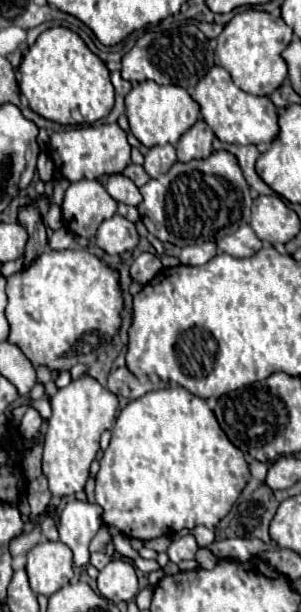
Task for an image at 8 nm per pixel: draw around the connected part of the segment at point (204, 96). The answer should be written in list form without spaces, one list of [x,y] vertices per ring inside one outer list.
[[[213,66],[203,80],[193,88],[193,100],[201,106],[203,120],[211,126],[215,136],[229,144],[261,144],[271,142],[277,132],[277,114],[275,106],[267,96],[253,96],[237,88],[229,76],[229,72],[221,66]]]

